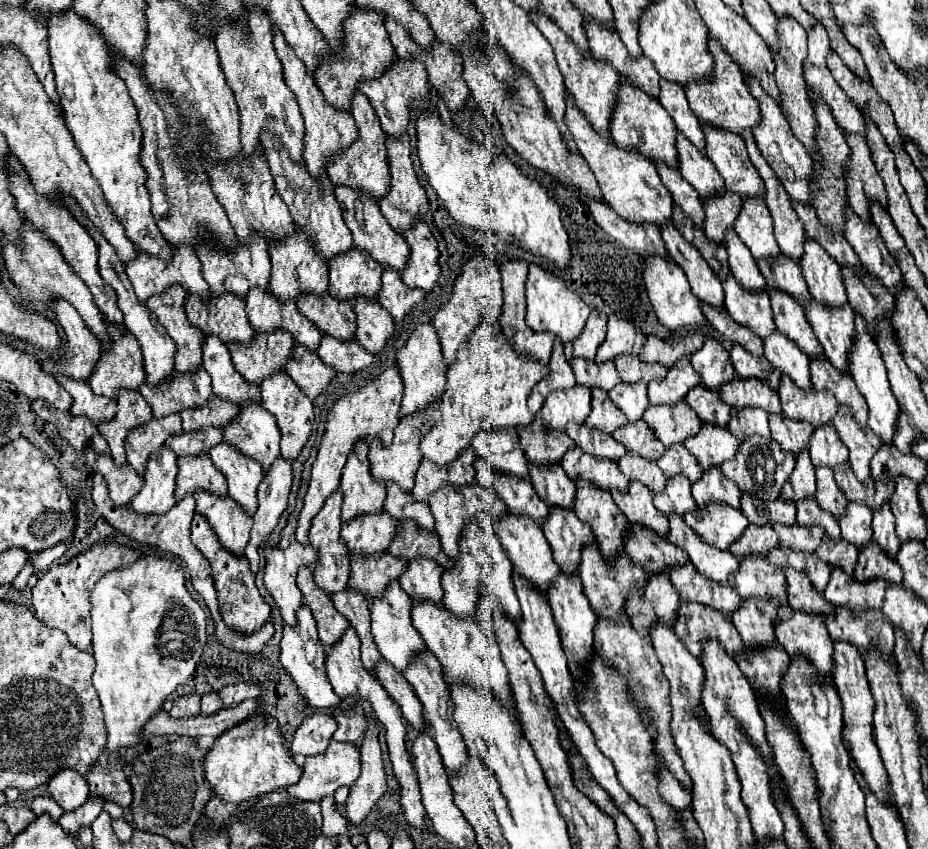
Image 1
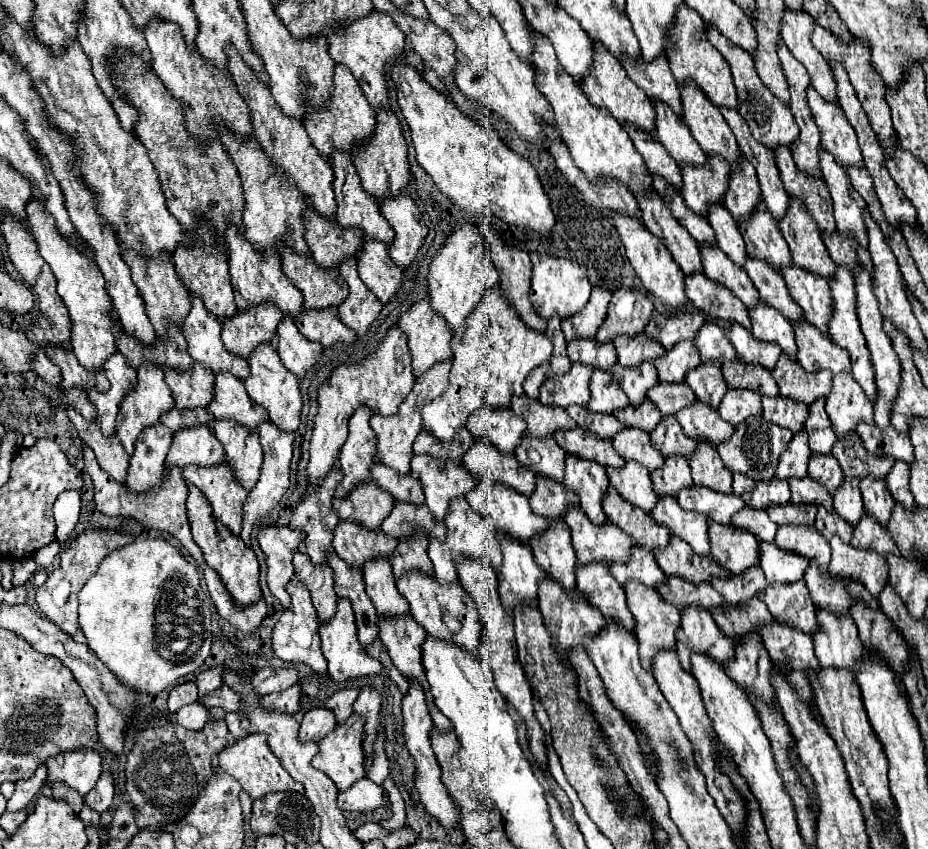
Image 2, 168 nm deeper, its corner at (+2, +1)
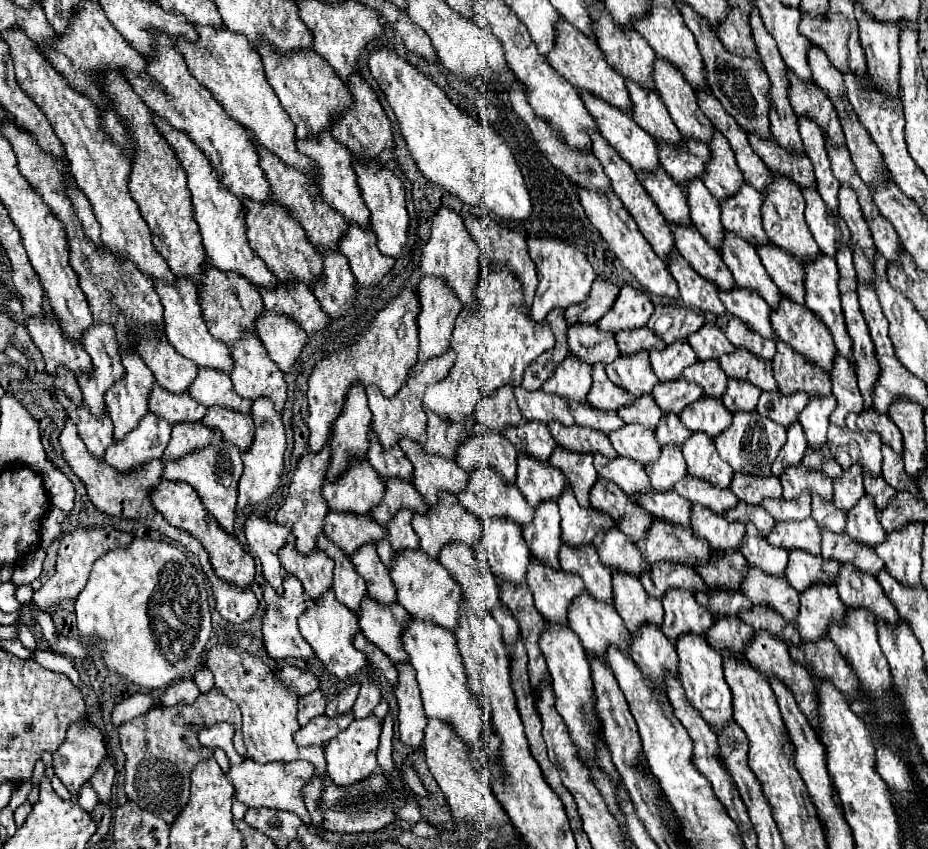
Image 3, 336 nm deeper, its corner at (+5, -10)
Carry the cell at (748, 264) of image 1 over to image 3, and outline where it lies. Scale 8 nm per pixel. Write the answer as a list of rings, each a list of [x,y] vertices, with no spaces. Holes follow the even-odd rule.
[[[691,178],[685,188],[687,204],[689,204],[689,216],[693,220],[693,226],[703,234],[703,238],[719,250],[723,242],[723,224],[721,224],[721,206],[717,200],[713,200],[711,192],[705,188],[701,178]]]

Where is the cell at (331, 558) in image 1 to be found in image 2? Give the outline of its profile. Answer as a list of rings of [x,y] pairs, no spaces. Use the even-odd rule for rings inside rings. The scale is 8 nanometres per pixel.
[[[334,467],[328,473],[328,477],[320,483],[318,491],[316,493],[310,493],[310,495],[304,495],[302,501],[292,511],[290,527],[292,529],[300,529],[306,535],[306,539],[304,539],[306,553],[310,555],[310,559],[312,559],[314,565],[326,565],[328,557],[334,553],[334,549],[332,549],[332,533],[334,533],[336,525],[340,523],[340,519],[336,517],[336,511],[332,509],[332,499],[334,499],[336,485],[340,485],[340,481],[342,481],[342,473],[340,473],[340,469]]]

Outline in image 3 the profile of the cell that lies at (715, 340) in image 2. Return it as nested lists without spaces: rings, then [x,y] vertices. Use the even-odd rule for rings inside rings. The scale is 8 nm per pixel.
[[[711,322],[703,324],[697,332],[693,332],[693,336],[689,336],[687,342],[691,344],[699,360],[721,358],[721,354],[729,354],[735,350],[733,344],[729,344],[727,336],[721,332],[721,328],[717,328]]]

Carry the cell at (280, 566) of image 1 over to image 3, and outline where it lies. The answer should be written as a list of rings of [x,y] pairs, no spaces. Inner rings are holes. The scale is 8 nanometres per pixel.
[[[251,514],[245,522],[245,536],[247,536],[249,548],[261,560],[265,580],[275,588],[277,594],[281,594],[283,592],[283,586],[281,586],[283,576],[281,576],[281,564],[279,564],[277,552],[291,536],[289,526],[271,522],[257,514]]]

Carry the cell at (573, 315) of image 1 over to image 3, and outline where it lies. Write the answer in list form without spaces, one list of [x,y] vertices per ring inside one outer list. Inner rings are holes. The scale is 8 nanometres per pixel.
[[[531,238],[529,240],[529,254],[537,266],[539,286],[535,292],[535,300],[531,306],[531,318],[543,320],[551,308],[569,308],[571,304],[579,304],[587,298],[593,280],[597,274],[589,264],[589,258],[579,248],[565,244],[565,240],[551,240],[551,238]]]

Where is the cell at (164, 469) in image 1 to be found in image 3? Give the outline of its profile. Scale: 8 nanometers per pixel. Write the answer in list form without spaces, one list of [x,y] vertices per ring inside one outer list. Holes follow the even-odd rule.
[[[149,412],[141,418],[141,424],[133,428],[133,432],[125,434],[125,440],[115,440],[105,450],[105,460],[113,468],[129,472],[133,468],[147,464],[149,460],[161,458],[163,450],[169,444],[169,436],[171,424]]]

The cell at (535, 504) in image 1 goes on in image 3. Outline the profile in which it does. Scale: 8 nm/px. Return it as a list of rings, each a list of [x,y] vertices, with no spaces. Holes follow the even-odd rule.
[[[481,432],[481,436],[471,434],[465,444],[461,444],[461,452],[457,452],[457,464],[473,472],[481,464],[493,466],[503,480],[515,482],[517,472],[517,448],[505,440],[505,436],[497,436],[497,432]]]

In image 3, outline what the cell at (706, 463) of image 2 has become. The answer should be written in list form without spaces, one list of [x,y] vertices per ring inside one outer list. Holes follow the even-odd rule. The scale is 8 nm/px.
[[[695,432],[689,440],[685,440],[683,456],[691,476],[705,478],[719,488],[729,488],[733,470],[717,456],[711,436],[705,436],[705,432]]]

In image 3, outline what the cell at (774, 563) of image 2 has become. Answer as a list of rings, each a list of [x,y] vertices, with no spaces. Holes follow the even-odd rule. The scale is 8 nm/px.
[[[753,524],[745,526],[745,540],[741,540],[741,552],[749,560],[751,566],[761,568],[765,574],[783,576],[787,566],[789,552],[785,548],[771,546],[759,532],[755,532]]]

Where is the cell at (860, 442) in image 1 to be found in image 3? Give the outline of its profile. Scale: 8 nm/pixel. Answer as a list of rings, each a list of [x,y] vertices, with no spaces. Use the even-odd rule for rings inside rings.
[[[837,352],[837,360],[833,362],[831,384],[833,384],[833,396],[837,398],[837,408],[831,414],[831,422],[837,426],[845,426],[845,416],[849,412],[861,412],[863,408],[863,396],[857,388],[857,376],[853,372],[855,368]]]

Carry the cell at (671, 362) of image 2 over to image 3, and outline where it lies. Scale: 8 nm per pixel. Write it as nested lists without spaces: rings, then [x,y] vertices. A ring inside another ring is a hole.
[[[677,340],[677,344],[669,344],[665,350],[653,350],[649,354],[651,366],[661,382],[681,378],[681,372],[697,360],[693,348],[685,340]]]

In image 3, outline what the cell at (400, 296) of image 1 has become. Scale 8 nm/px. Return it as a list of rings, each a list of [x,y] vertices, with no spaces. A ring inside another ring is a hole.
[[[353,222],[349,224],[343,240],[339,240],[337,250],[349,260],[351,272],[359,284],[377,284],[395,264],[393,258],[379,252],[375,232]]]

